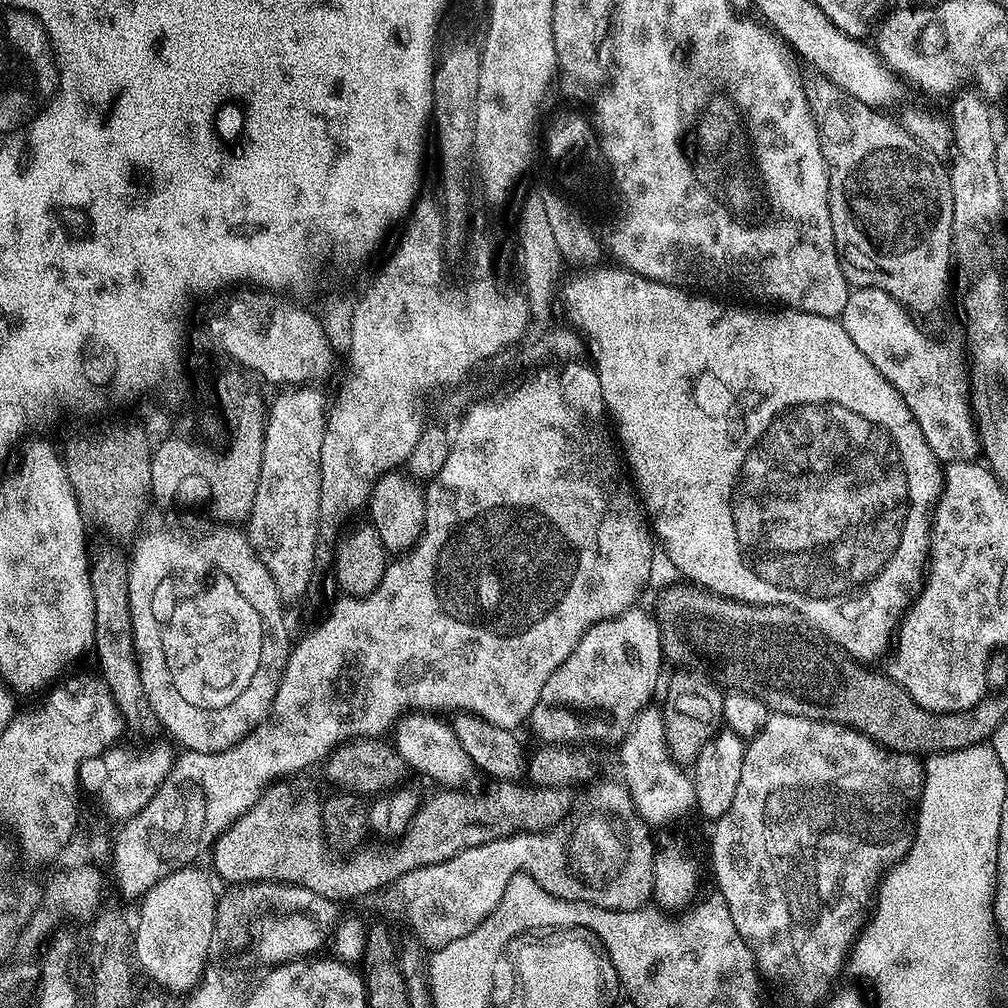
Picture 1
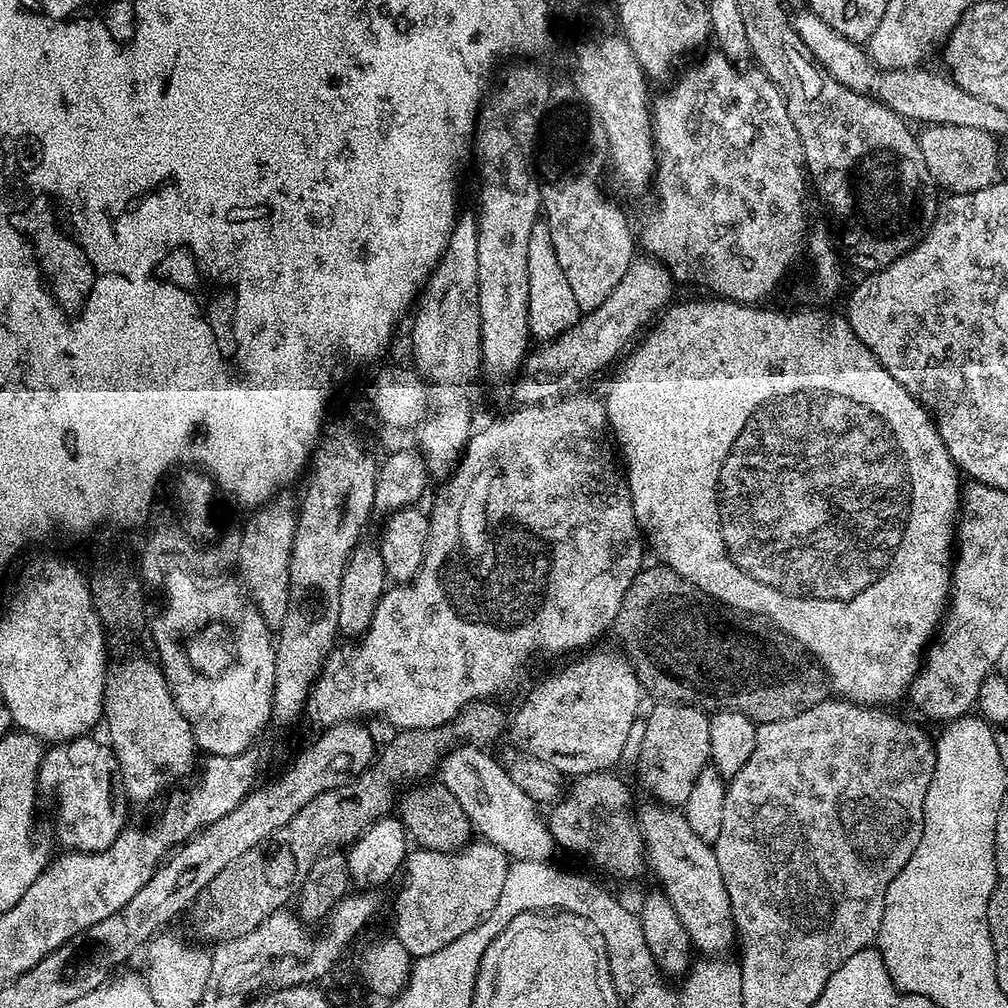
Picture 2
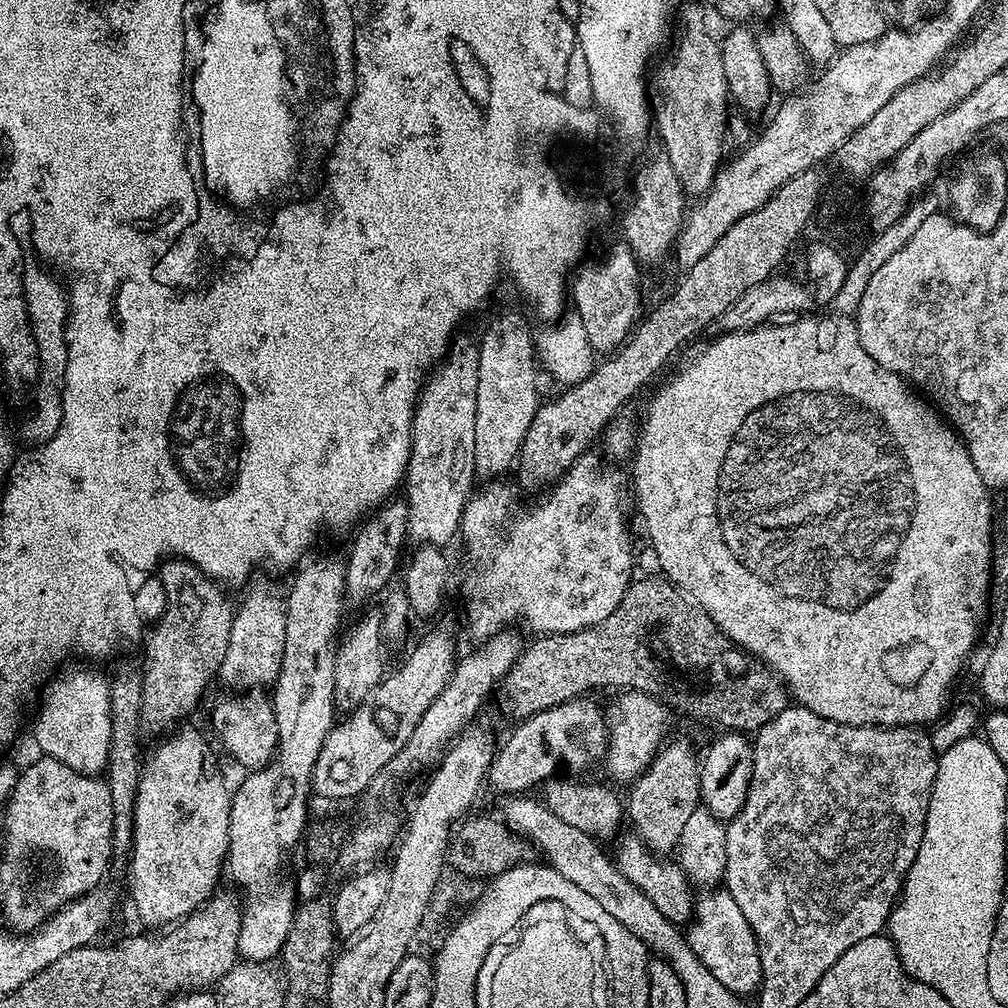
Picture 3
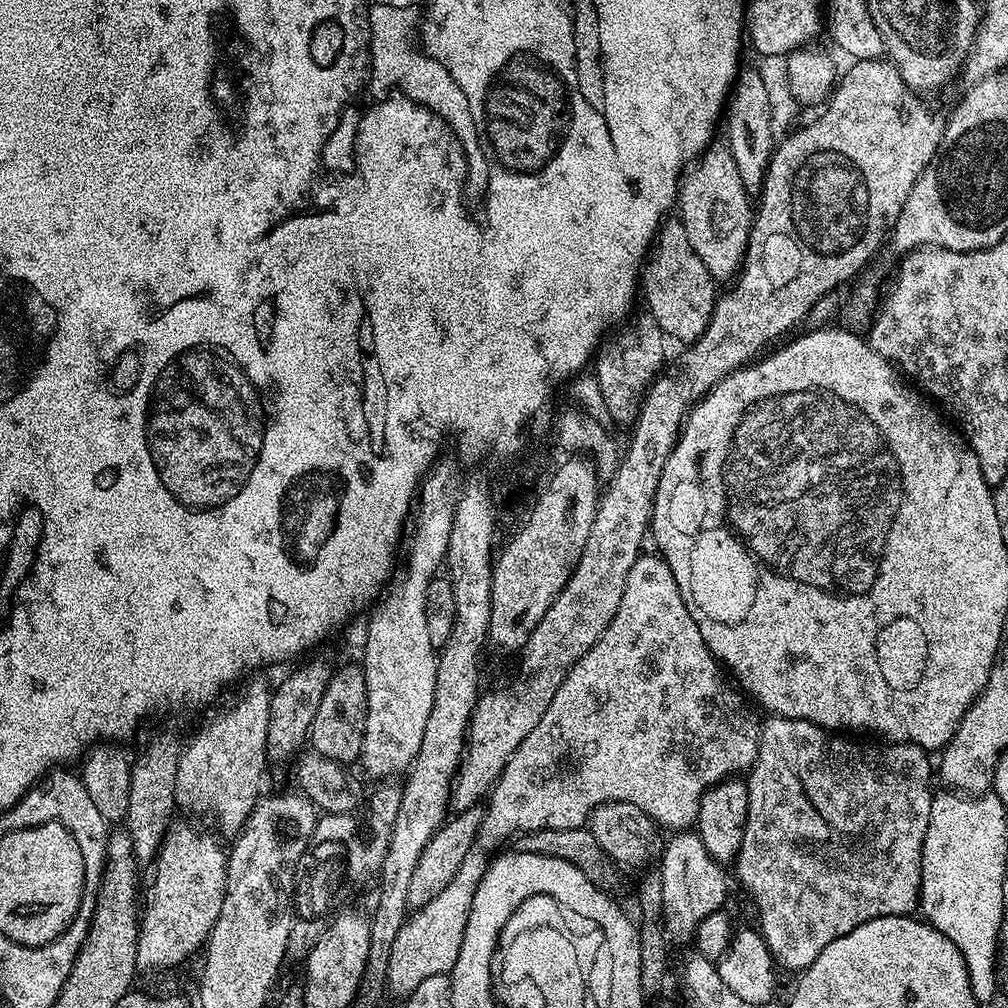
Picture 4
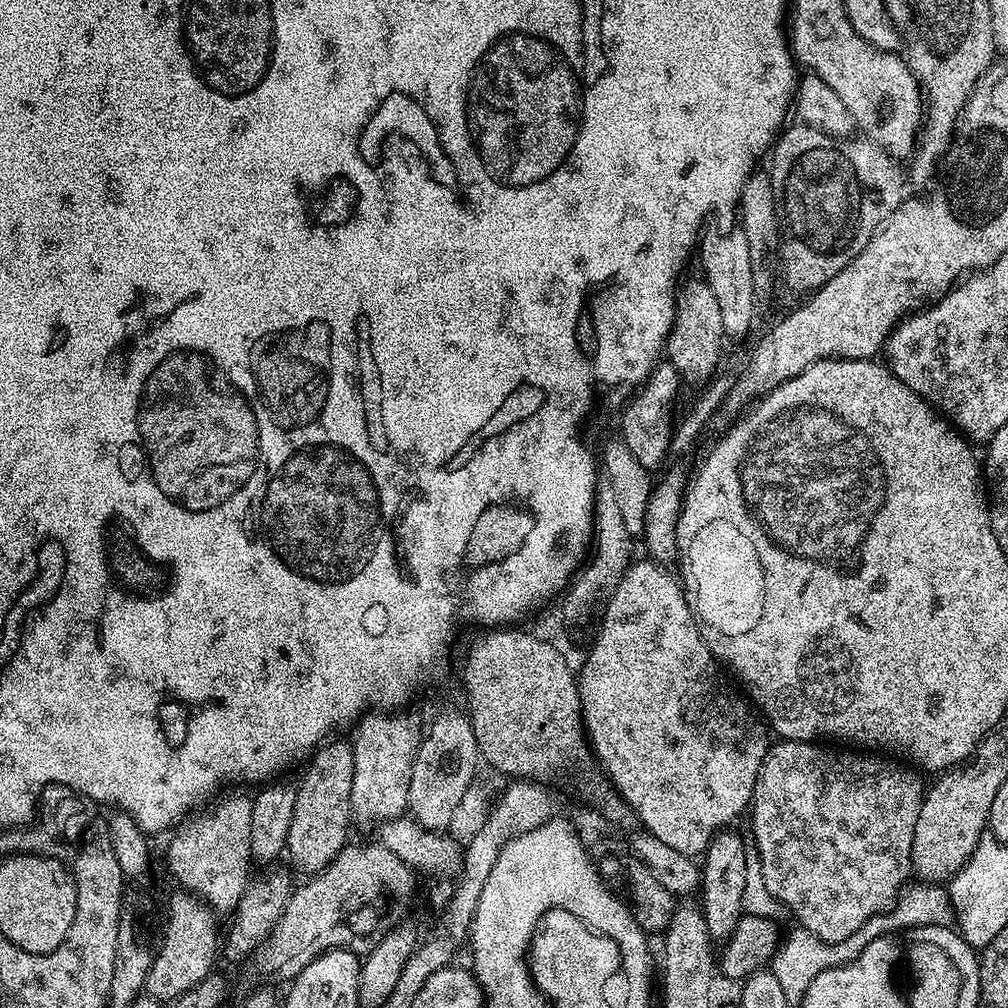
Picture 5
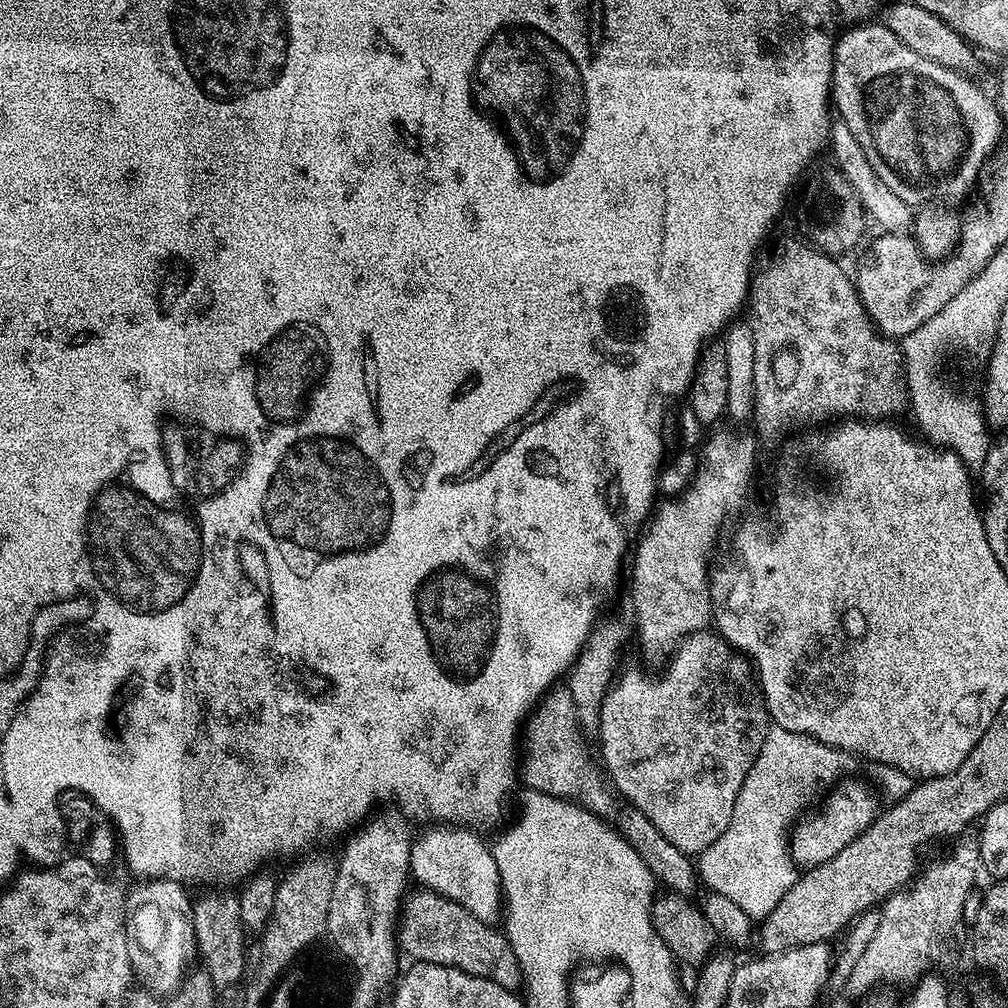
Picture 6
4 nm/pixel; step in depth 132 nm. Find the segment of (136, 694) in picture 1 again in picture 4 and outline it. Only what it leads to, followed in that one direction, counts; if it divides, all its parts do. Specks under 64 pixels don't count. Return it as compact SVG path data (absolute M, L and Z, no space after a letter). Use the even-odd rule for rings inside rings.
M172 826L164 836L152 870L152 881L145 892L143 889L142 911L138 916L140 933L136 943L136 966L141 973L168 972L171 968L186 963L196 951L199 953L207 945L214 922L218 922L218 914L224 901L224 886L228 882L226 848L200 828Z

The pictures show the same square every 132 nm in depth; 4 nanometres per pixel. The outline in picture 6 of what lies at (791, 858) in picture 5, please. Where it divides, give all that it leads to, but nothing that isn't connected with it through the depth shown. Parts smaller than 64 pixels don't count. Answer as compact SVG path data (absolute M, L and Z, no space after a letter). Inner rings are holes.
M841 779L827 793L826 799L828 801L825 802L824 808L818 809L813 816L805 815L793 827L790 833L792 860L801 869L807 870L822 863L830 862L836 854L845 850L846 846L849 846L863 834L881 814L881 797L874 791L873 785L871 783L868 783L869 785L863 784L860 780L848 779Z

